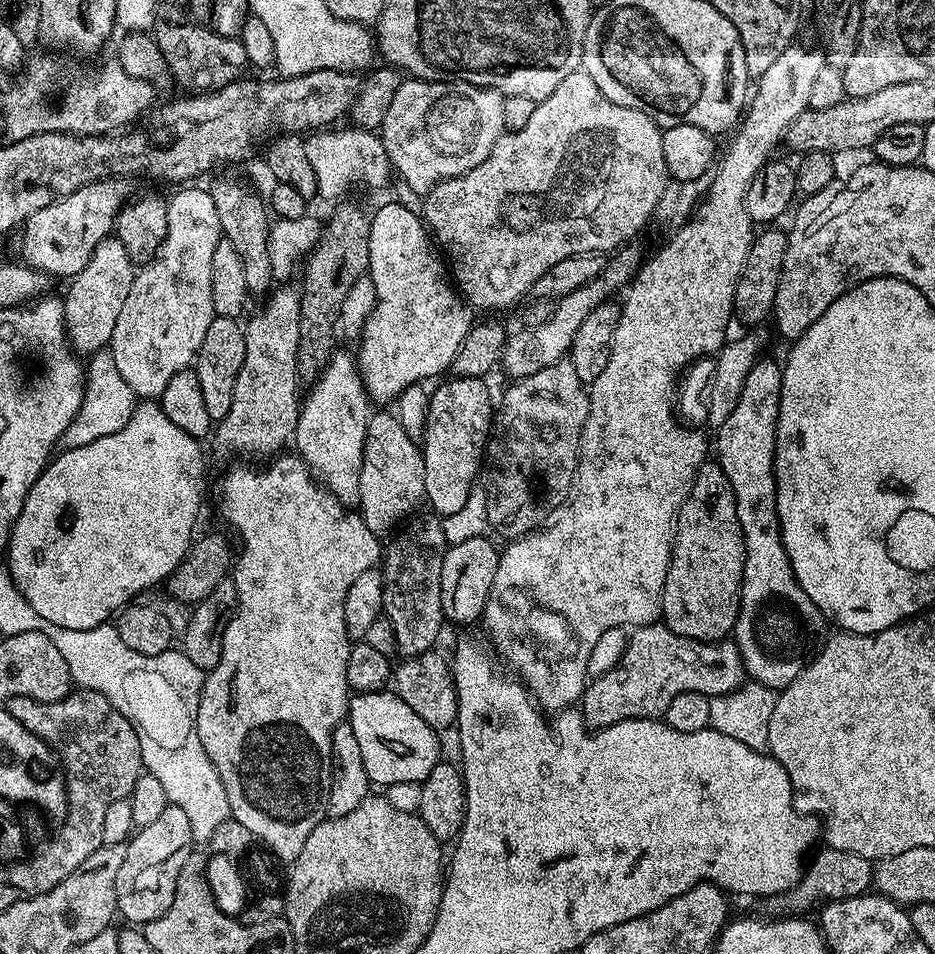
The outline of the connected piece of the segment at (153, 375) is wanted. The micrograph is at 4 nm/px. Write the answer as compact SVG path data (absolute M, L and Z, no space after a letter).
M196 186L177 187L173 191L177 192L173 196L169 195L167 197L166 238L162 242L160 249L156 251L156 256L152 259L151 264L141 267L137 271L134 282L130 286L130 294L126 294L126 302L123 304L121 312L118 313L118 323L114 326L114 334L112 335L112 343L110 345L114 364L118 366L118 374L122 374L122 378L126 378L126 386L130 386L130 390L140 398L159 398L166 390L166 386L169 385L170 378L174 378L174 374L178 374L195 361L198 350L202 346L202 338L206 338L206 330L210 330L210 322L212 317L216 315L214 298L210 294L210 262L214 258L214 249L218 247L218 242L222 239L220 223L218 222L218 210L214 207L214 198L207 187L192 187Z

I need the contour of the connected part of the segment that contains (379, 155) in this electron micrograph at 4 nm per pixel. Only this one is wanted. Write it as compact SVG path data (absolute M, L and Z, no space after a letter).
M337 127L335 130L316 130L305 139L306 155L310 158L310 166L314 168L316 196L319 199L339 201L343 197L340 195L351 184L364 183L372 188L380 188L387 182L388 172L390 176L388 155L379 135L367 128L347 127Z

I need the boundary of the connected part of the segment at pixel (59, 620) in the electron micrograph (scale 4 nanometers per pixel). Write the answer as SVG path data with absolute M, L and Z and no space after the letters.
M140 402L132 411L130 422L126 422L126 426L118 430L118 434L98 438L98 442L90 442L86 446L64 448L59 455L48 461L47 468L26 494L22 514L18 514L14 522L6 549L6 567L16 589L24 595L26 602L30 602L30 606L34 606L34 610L38 610L38 614L42 614L42 618L46 618L46 622L54 622L54 626L62 626L66 630L90 630L111 621L121 608L139 597L136 596L139 592L154 587L159 580L160 583L167 581L172 571L184 560L194 539L192 531L196 528L196 515L200 512L200 499L204 496L204 452L200 449L200 444L197 437L186 434L186 430L178 430L178 426L174 426L174 422L166 418L159 403Z

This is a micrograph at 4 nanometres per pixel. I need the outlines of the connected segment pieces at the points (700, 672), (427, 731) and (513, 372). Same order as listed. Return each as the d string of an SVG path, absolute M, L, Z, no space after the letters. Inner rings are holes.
M662 622L645 624L637 627L636 632L628 640L620 661L609 672L593 679L585 687L582 697L582 715L589 729L609 728L623 720L655 720L663 717L666 706L678 698L678 694L697 692L709 698L731 694L745 683L746 673L739 650L732 642L709 642L707 640L691 640L685 636L674 634Z
M385 690L383 692L355 693L348 701L346 722L350 726L354 726L354 735L358 737L358 746L362 749L362 762L366 762L366 774L373 785L380 784L379 786L387 786L394 782L414 782L415 784L420 784L430 774L430 770L434 770L434 766L441 763L440 744L436 741L436 736L438 736L437 729L426 726L426 722L422 722L422 718L418 718L418 714L414 714L414 710L410 710L410 706L406 706L406 702L402 702L402 698L397 696L395 691Z
M624 246L619 249L604 265L604 269L586 286L574 290L574 294L566 294L555 301L550 318L542 322L542 326L534 326L520 332L512 332L508 340L504 343L504 352L500 356L499 367L504 368L509 381L521 380L530 374L538 374L538 370L546 370L554 362L565 359L571 353L574 334L578 334L578 326L602 303L609 299L611 292L627 289L632 283L632 277L642 263L642 255L633 246ZM616 256L616 257L615 257Z

